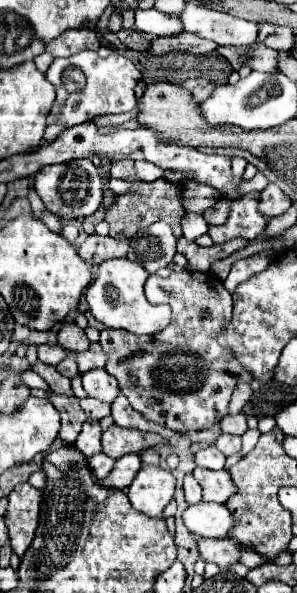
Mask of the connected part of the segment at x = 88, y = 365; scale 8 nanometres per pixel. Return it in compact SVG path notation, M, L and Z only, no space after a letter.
M90 343L88 351L78 351L78 353L72 353L72 355L74 355L76 363L78 363L80 373L106 365L106 353L102 351L100 343Z

